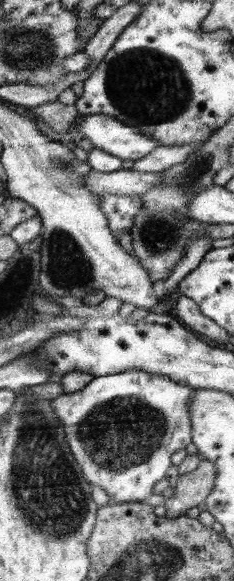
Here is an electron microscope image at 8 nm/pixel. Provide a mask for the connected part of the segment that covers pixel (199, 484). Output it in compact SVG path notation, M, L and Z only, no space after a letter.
M202 458L194 471L187 474L180 474L173 495L165 499L164 506L167 512L164 516L168 519L183 516L189 508L199 506L201 502L205 502L205 499L215 486L215 477L217 477L217 466L211 460L207 460L207 458Z

